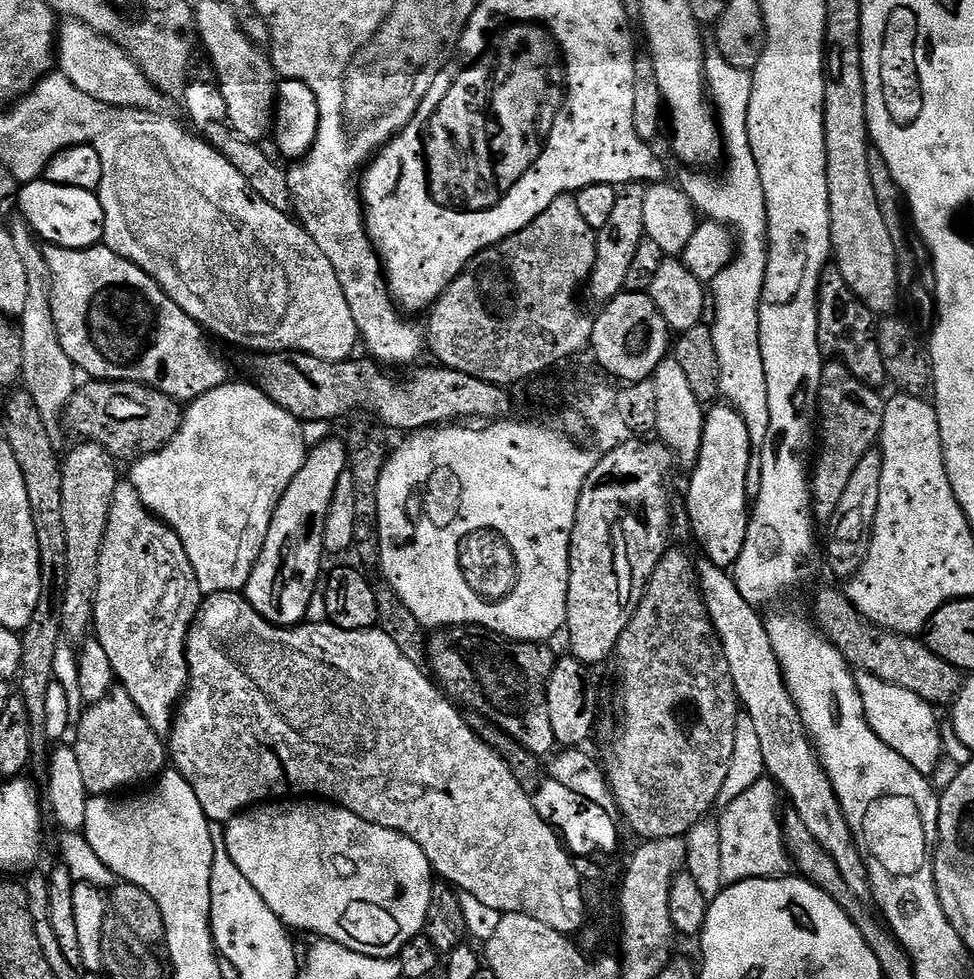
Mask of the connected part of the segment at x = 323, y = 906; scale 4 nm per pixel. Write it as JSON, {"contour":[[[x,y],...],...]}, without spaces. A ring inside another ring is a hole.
{"contour":[[[300,798],[295,802],[265,802],[241,812],[238,816],[233,816],[231,820],[227,821],[225,838],[234,865],[242,870],[242,874],[246,876],[251,886],[258,890],[258,894],[262,896],[270,910],[289,929],[295,930],[297,928],[300,932],[317,932],[315,934],[317,937],[333,940],[346,946],[346,950],[350,950],[354,954],[362,954],[375,960],[390,960],[399,957],[400,951],[415,936],[421,935],[424,931],[424,924],[427,922],[429,912],[434,905],[434,897],[432,898],[434,873],[432,863],[426,858],[426,854],[422,854],[422,846],[418,846],[418,842],[406,838],[406,834],[395,832],[386,826],[366,822],[362,818],[358,818],[358,814],[331,802],[313,802],[308,798]]]}

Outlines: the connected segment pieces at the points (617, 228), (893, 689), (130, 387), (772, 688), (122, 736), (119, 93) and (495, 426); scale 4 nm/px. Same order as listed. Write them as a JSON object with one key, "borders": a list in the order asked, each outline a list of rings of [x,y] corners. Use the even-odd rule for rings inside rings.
{"borders":[[[[626,184],[617,191],[614,198],[614,211],[606,221],[605,228],[596,233],[596,261],[592,267],[592,275],[586,281],[586,292],[599,302],[607,302],[624,291],[626,273],[630,270],[630,262],[634,262],[634,254],[638,254],[638,246],[645,240],[642,213],[646,203],[644,184]]],[[[856,672],[856,685],[862,698],[864,717],[868,724],[890,746],[890,750],[898,750],[906,762],[914,766],[922,775],[931,777],[940,760],[942,762],[943,738],[942,724],[936,721],[937,709],[928,704],[918,694],[910,694],[910,690],[902,690],[902,686],[894,686],[890,682],[882,682],[877,676],[868,672]]],[[[93,379],[77,387],[62,417],[77,441],[102,446],[120,462],[135,462],[164,447],[174,438],[181,419],[181,405],[157,388],[121,380]]],[[[707,558],[697,559],[695,566],[704,605],[710,614],[716,639],[720,642],[720,650],[730,666],[737,701],[750,722],[754,722],[754,730],[758,730],[765,773],[785,797],[788,795],[792,799],[791,807],[800,815],[800,820],[806,822],[806,830],[810,830],[810,834],[814,834],[814,838],[828,851],[853,896],[867,897],[870,892],[868,868],[852,839],[852,831],[842,814],[830,778],[820,765],[808,731],[804,729],[800,711],[788,692],[780,664],[770,646],[765,617],[760,617],[756,613],[759,611],[746,602],[742,594],[738,594],[735,579],[725,569],[714,566]]],[[[113,690],[105,700],[91,705],[78,722],[78,728],[80,744],[75,745],[76,757],[92,796],[116,794],[119,788],[140,784],[143,780],[155,781],[169,763],[165,741],[150,726],[150,722],[146,722],[142,710],[134,706],[123,690]]],[[[65,19],[58,28],[56,59],[59,71],[98,102],[112,108],[137,108],[143,112],[165,111],[166,97],[148,81],[139,66],[108,36],[96,32],[80,20]]],[[[509,418],[499,422],[489,423],[480,428],[472,426],[440,426],[435,430],[425,430],[407,437],[408,440],[392,457],[387,457],[386,463],[379,469],[380,481],[374,484],[376,501],[378,502],[378,534],[380,535],[380,559],[384,564],[384,576],[388,587],[396,592],[404,606],[410,610],[419,625],[428,630],[447,630],[457,626],[475,626],[489,634],[500,638],[507,638],[512,642],[548,642],[556,631],[563,629],[568,623],[568,579],[570,578],[570,546],[572,545],[572,531],[578,514],[578,498],[582,494],[582,486],[586,478],[596,465],[597,457],[591,456],[586,449],[572,437],[564,435],[563,431],[547,428],[544,424],[527,424],[524,420]],[[481,525],[492,525],[499,528],[512,541],[516,548],[516,555],[520,558],[520,586],[516,594],[508,603],[500,603],[497,607],[485,607],[477,603],[472,594],[472,588],[464,585],[460,572],[456,568],[456,543],[460,535],[468,529],[480,528]]]]}

